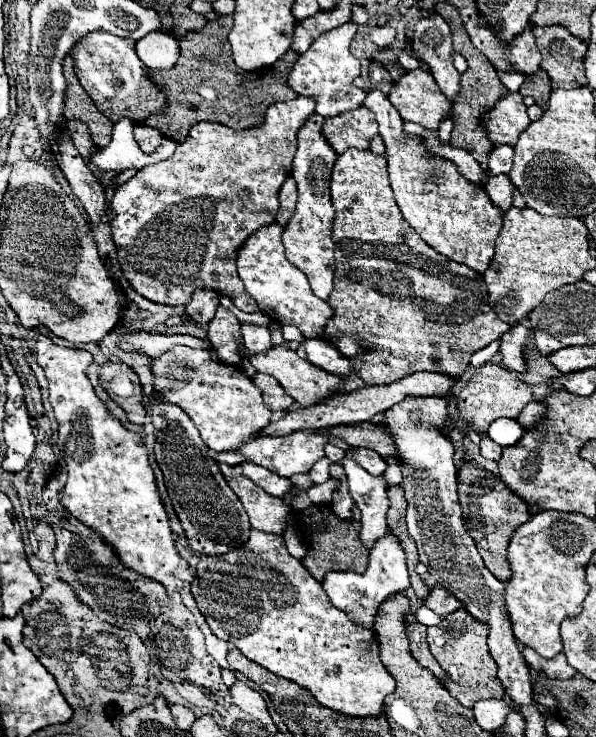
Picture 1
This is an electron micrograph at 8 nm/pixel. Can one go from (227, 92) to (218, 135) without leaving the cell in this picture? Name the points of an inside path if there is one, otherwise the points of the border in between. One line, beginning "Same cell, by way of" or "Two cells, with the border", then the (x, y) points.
Two cells, with the border (180, 143), (186, 140), (190, 128), (200, 122), (218, 123), (229, 126), (234, 130), (247, 130), (248, 128), (261, 126), (261, 123)

